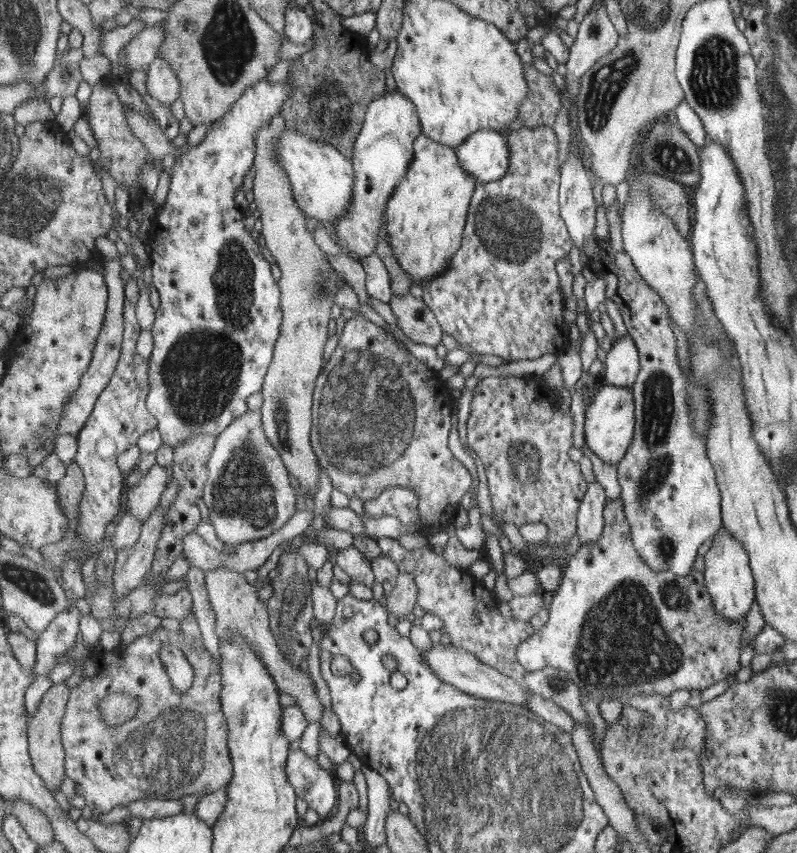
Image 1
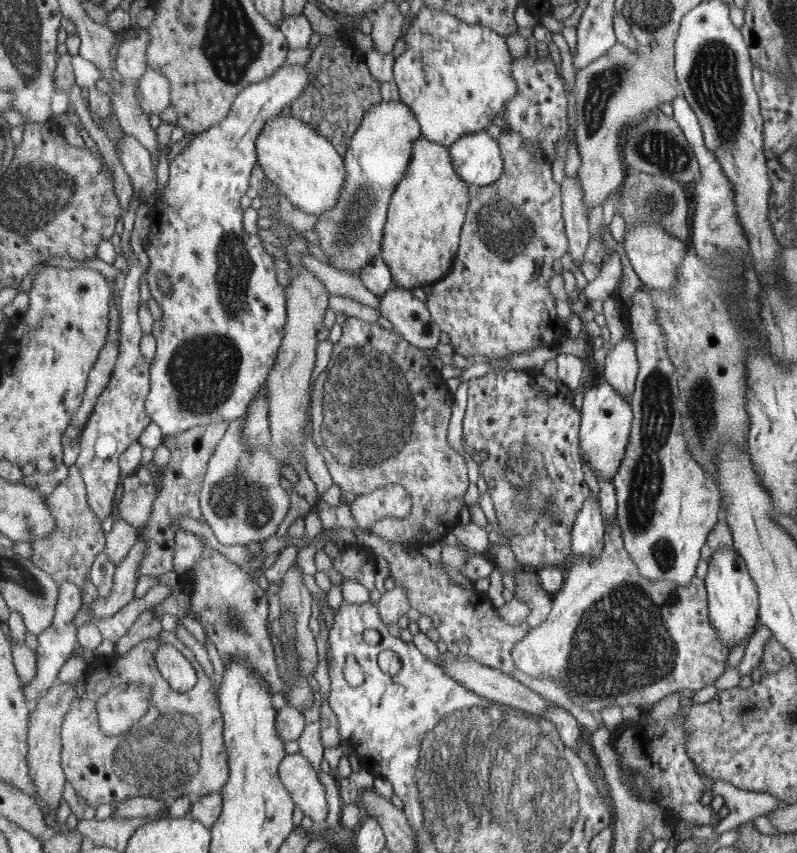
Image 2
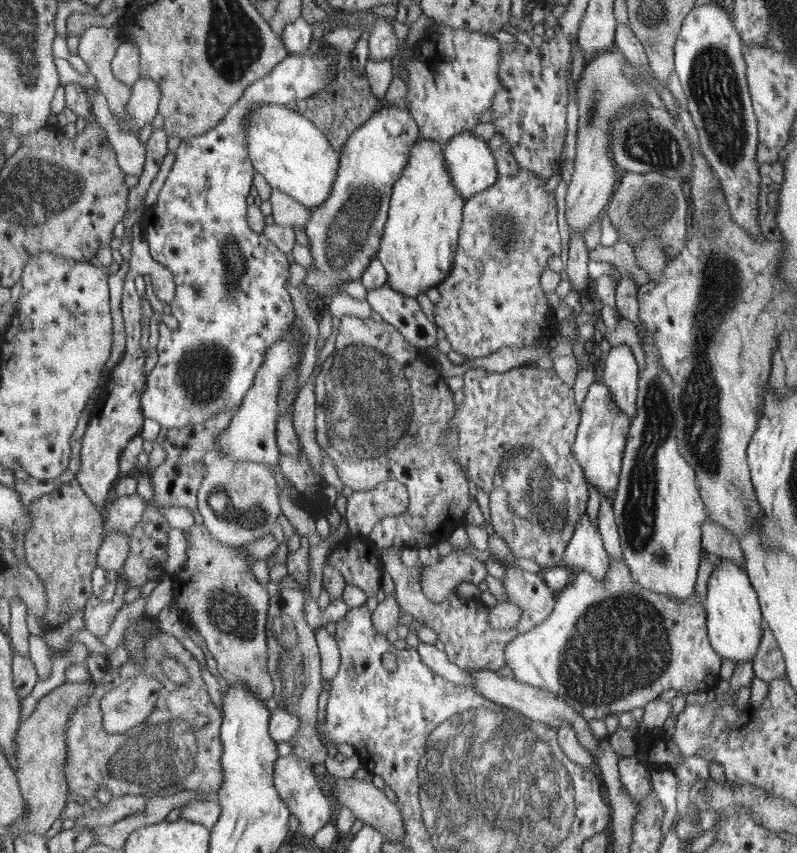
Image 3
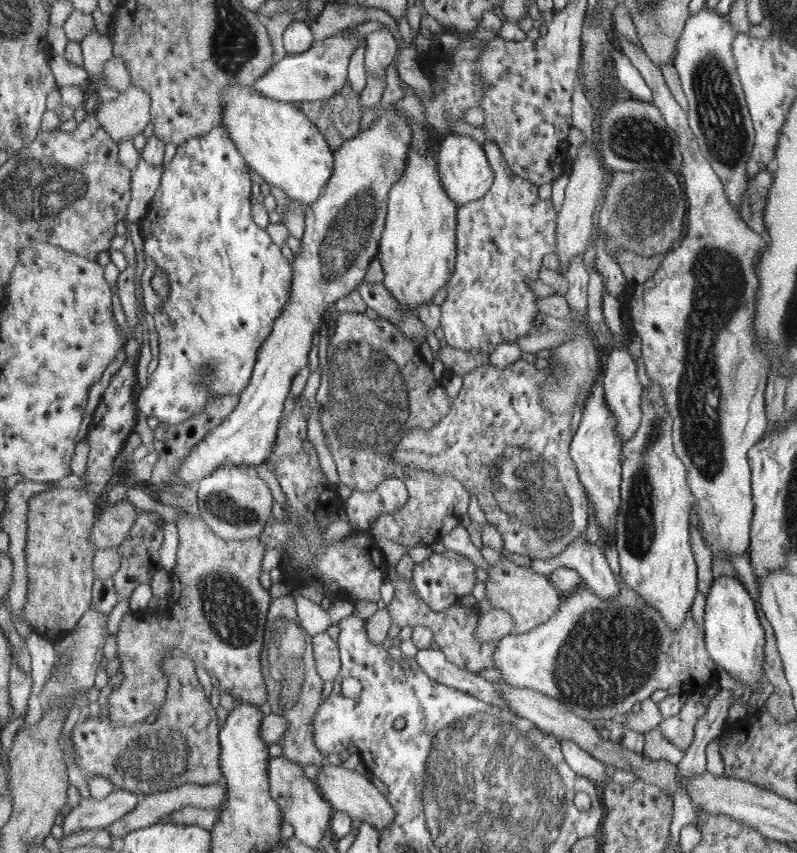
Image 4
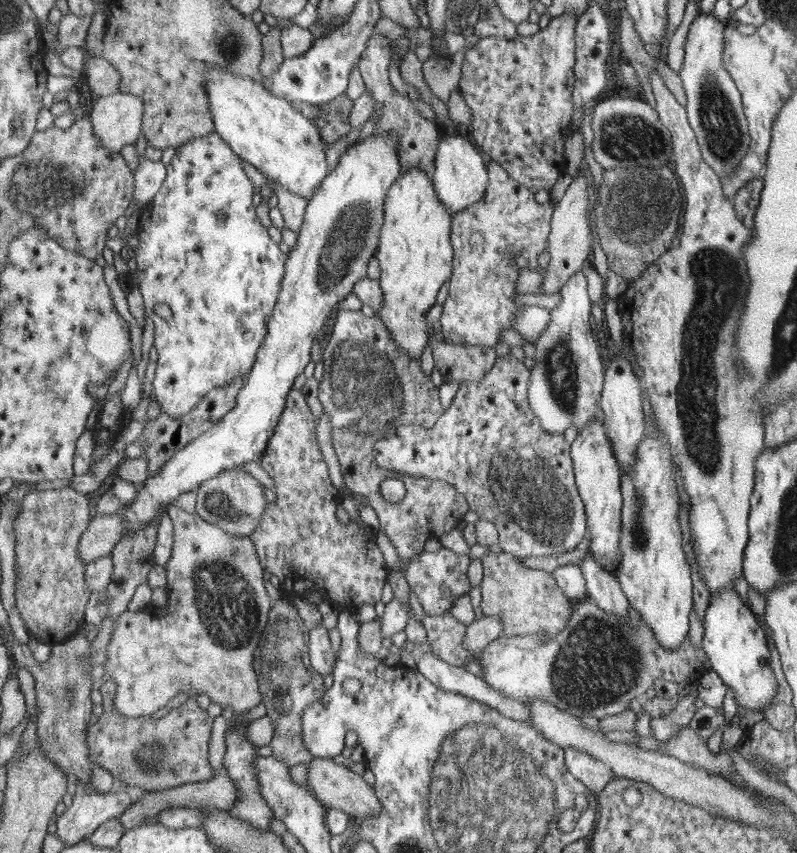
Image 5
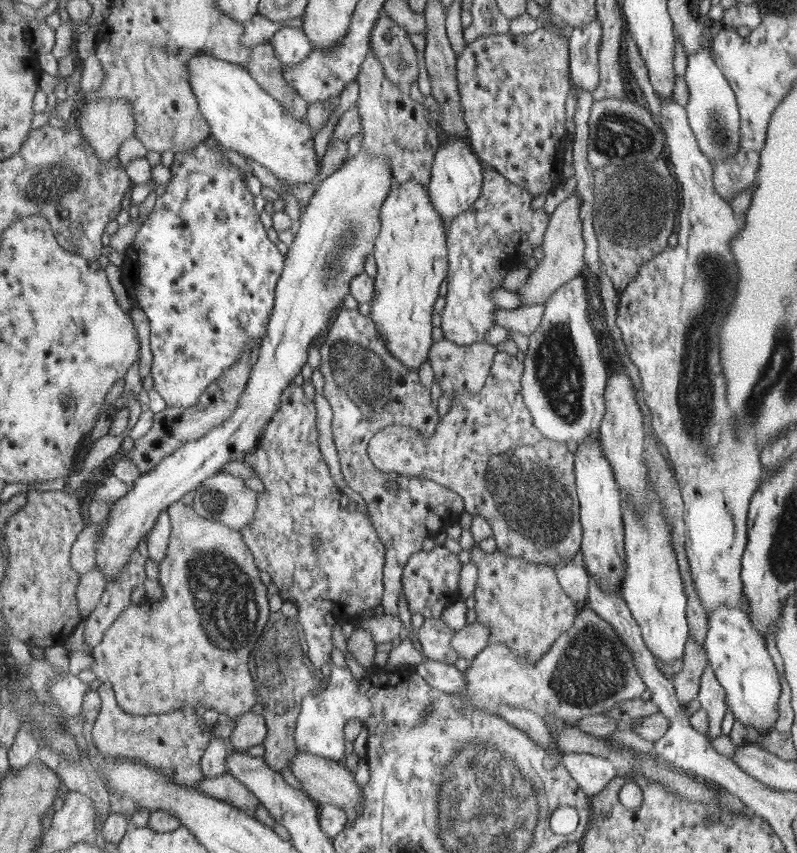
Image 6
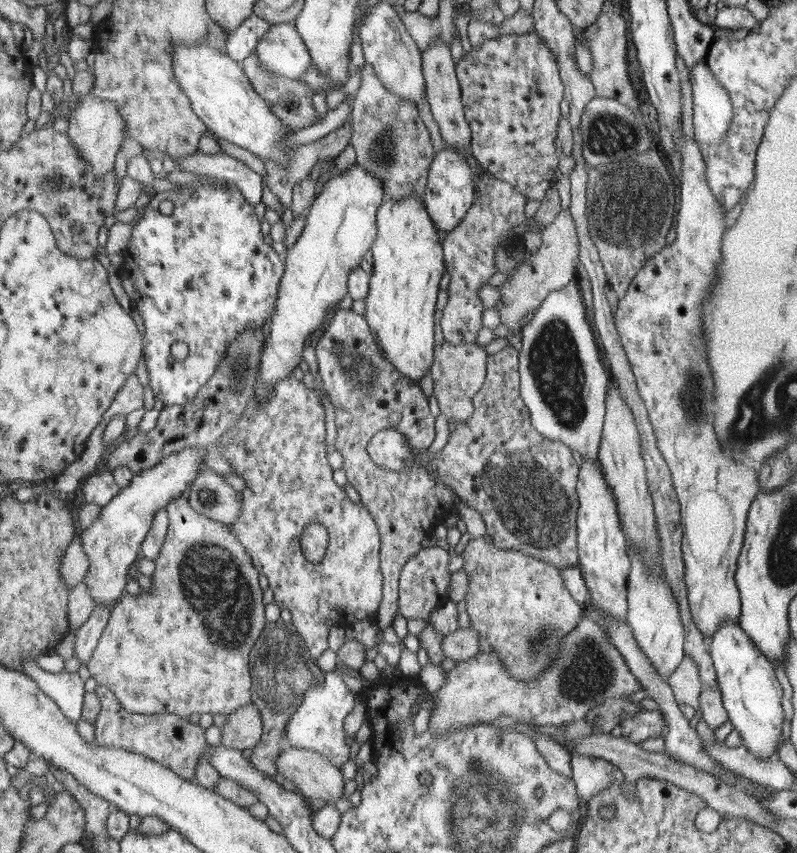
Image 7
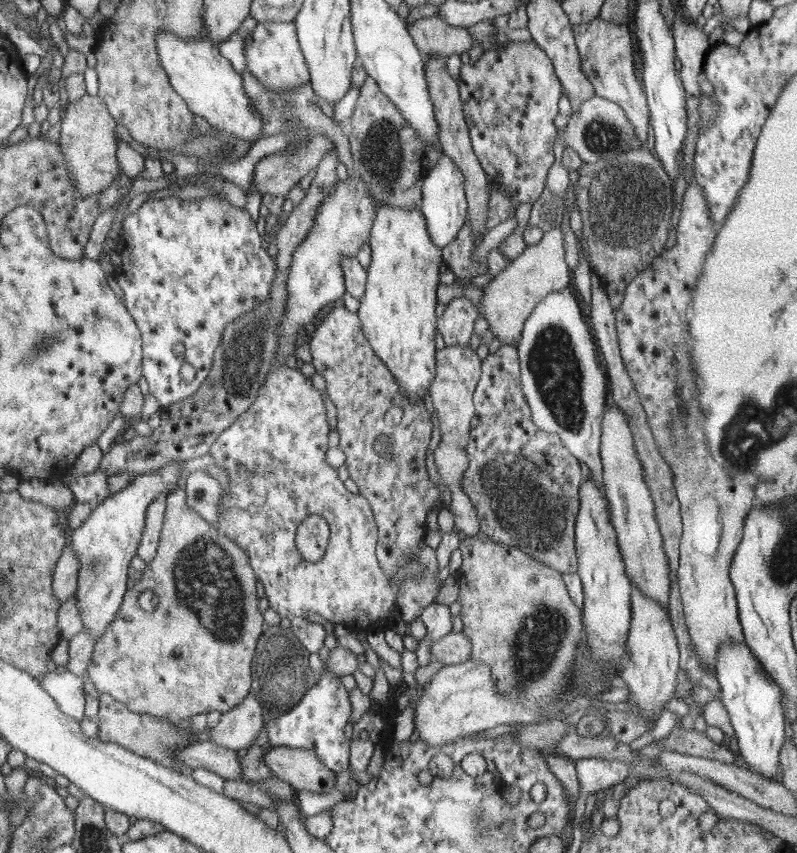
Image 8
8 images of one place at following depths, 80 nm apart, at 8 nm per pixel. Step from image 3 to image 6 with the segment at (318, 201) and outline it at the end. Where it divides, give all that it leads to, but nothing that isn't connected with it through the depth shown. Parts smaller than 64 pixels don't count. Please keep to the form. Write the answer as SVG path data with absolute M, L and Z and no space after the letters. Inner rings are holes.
M208 52L192 56L187 66L191 72L192 92L218 143L268 168L290 186L290 190L295 184L312 182L320 174L321 166L314 151L315 133L308 121L292 116L246 68Z

